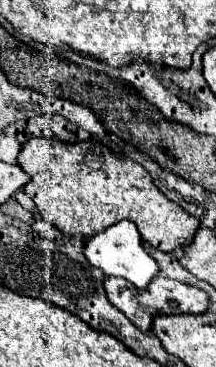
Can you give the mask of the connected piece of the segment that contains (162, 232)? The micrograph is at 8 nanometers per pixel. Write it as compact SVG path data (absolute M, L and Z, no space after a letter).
M29 138L17 156L17 162L21 168L31 176L31 182L23 188L25 194L37 204L39 212L45 220L55 224L65 234L81 234L85 238L101 232L103 228L121 222L131 220L135 222L139 234L147 244L151 244L157 250L163 252L175 252L179 248L185 248L193 242L193 236L199 228L199 218L185 212L179 204L169 200L151 180L151 174L135 162L129 156L115 154L109 146L101 144L99 140L83 140L83 142L61 142L55 138Z

